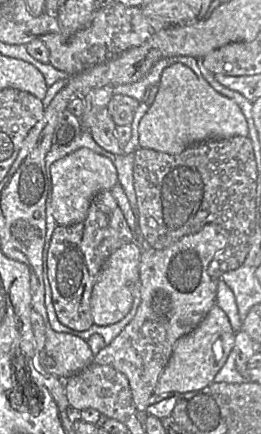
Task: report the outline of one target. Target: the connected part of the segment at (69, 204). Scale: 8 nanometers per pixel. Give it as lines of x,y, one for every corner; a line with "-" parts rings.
80,148
53,162
48,171
51,178
51,209
56,223
68,226
82,222
88,214
93,198
101,191
119,184
113,162
88,148

